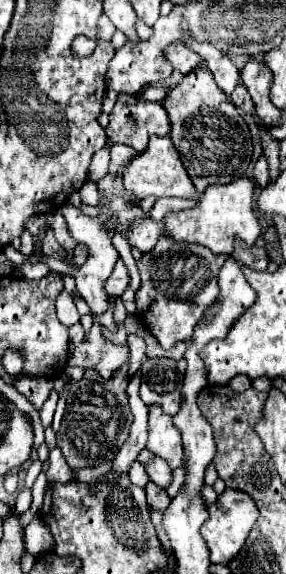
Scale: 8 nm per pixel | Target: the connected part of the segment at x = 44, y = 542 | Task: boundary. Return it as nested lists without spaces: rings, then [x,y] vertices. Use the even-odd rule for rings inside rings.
[[[39,515],[25,529],[25,549],[35,557],[53,551],[53,535],[49,533],[49,525],[45,525]]]

